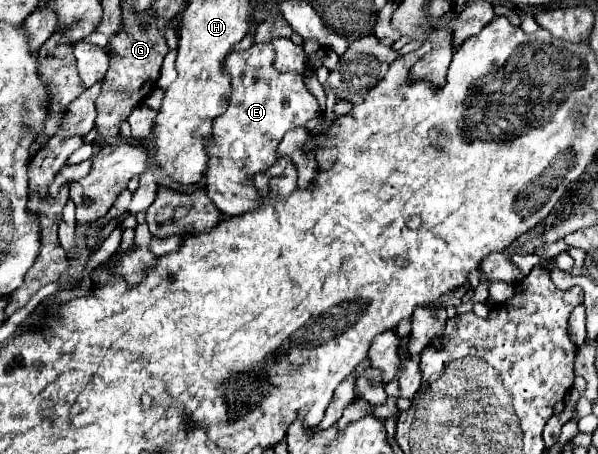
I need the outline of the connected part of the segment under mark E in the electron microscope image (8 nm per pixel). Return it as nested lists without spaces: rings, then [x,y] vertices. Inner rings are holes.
[[[258,43],[246,51],[232,51],[228,57],[228,67],[232,67],[232,97],[228,109],[218,115],[212,125],[206,187],[214,205],[230,217],[252,211],[260,205],[262,195],[254,187],[252,177],[266,173],[278,161],[276,149],[282,137],[290,129],[302,127],[312,117],[322,115],[316,97],[304,83],[304,75],[296,71],[280,73],[272,63],[274,49],[270,43]]]

